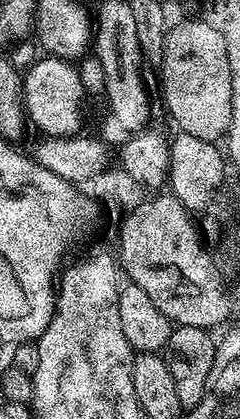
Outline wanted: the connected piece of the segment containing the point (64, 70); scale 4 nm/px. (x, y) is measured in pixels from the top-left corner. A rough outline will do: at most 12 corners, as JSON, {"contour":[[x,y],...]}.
{"contour":[[71,61],[25,69],[22,102],[42,136],[77,136],[84,93]]}

